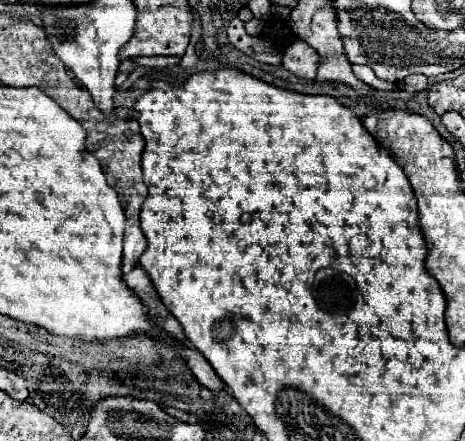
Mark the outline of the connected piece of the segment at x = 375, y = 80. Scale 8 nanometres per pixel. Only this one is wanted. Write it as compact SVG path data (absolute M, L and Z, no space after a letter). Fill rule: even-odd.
M355 64L353 65L353 73L358 79L374 88L382 88L382 90L394 88L394 84L388 84L388 82L379 79L369 66Z

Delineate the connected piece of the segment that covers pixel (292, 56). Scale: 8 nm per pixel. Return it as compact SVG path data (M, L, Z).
M294 44L294 48L284 50L282 66L298 78L314 80L318 74L320 60L322 60L320 54L314 48L310 48L308 44Z

